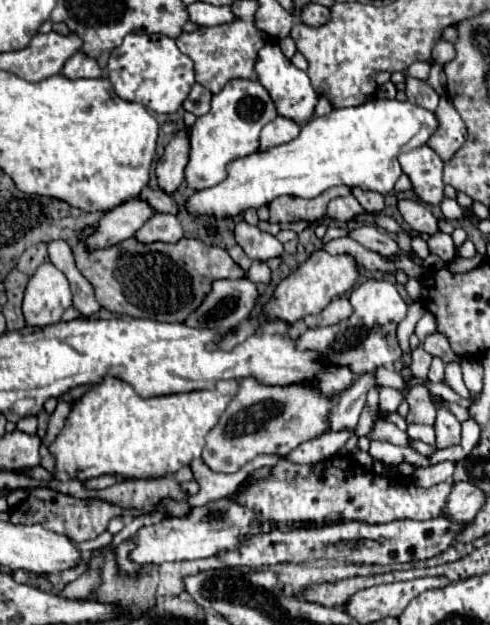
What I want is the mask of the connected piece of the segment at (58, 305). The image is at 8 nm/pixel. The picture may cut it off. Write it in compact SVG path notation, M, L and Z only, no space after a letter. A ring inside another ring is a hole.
M43 263L25 287L23 315L27 325L45 327L57 323L67 307L71 307L67 277L53 263Z

